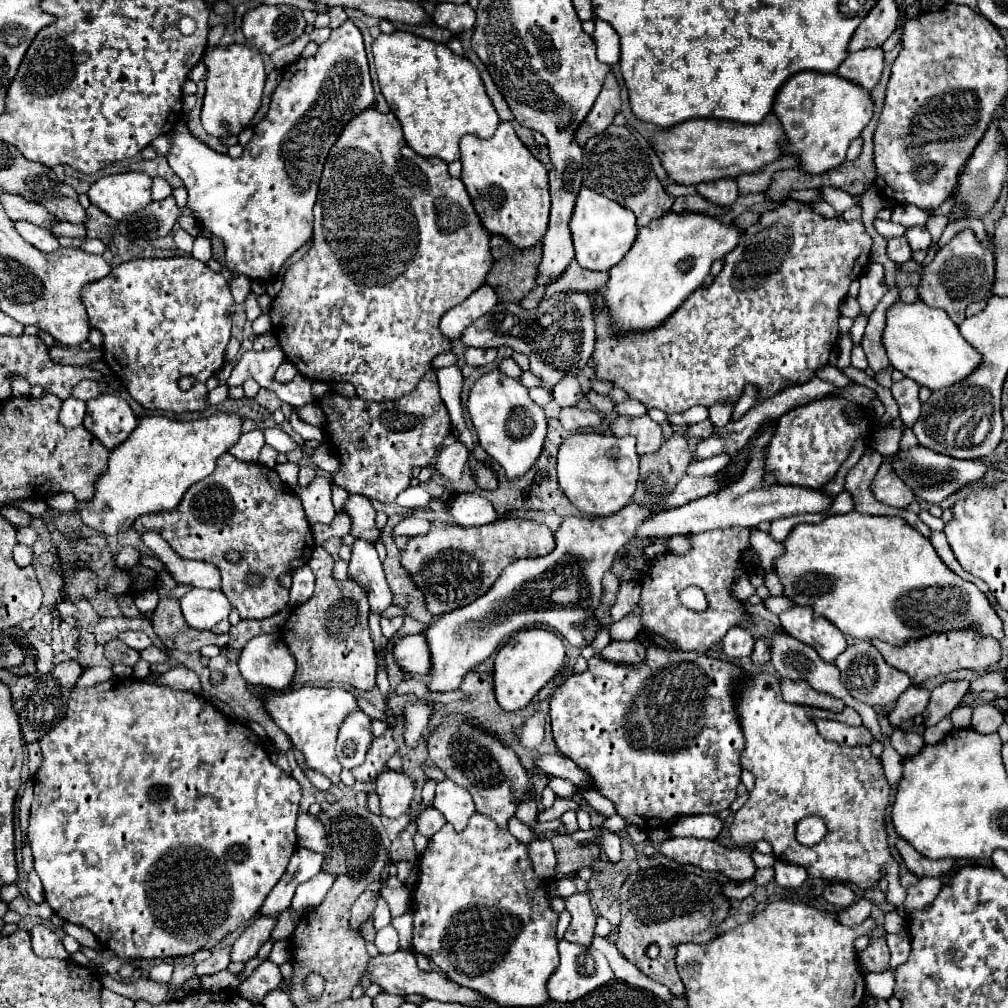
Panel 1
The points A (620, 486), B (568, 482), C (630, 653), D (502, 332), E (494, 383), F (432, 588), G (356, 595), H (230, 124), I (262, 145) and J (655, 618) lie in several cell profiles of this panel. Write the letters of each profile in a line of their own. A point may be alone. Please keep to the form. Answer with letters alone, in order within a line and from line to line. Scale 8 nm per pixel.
A B
C
D
E
F
G
H
I
J

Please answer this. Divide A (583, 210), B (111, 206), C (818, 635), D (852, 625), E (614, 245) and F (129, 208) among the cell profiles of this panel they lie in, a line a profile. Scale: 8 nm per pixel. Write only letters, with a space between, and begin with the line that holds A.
A E
B F
C
D

